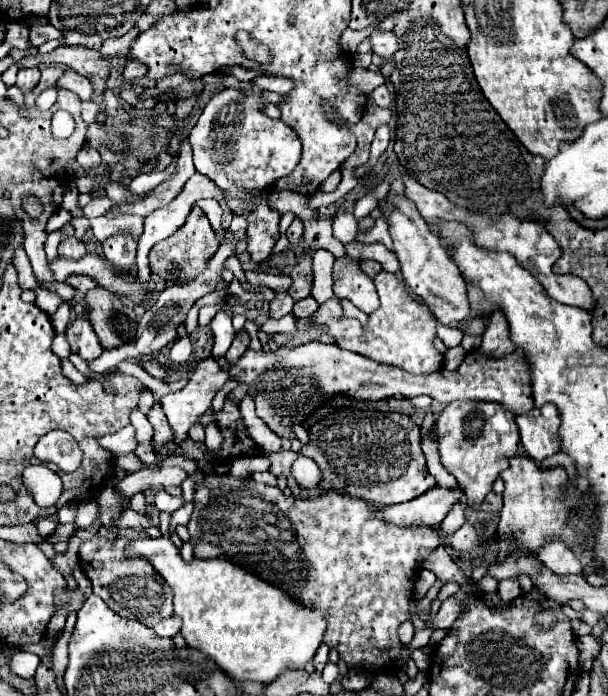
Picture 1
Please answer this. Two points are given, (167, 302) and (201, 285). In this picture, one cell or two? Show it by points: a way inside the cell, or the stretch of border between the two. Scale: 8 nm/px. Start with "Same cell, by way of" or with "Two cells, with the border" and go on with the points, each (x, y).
Same cell, by way of (181, 292)

